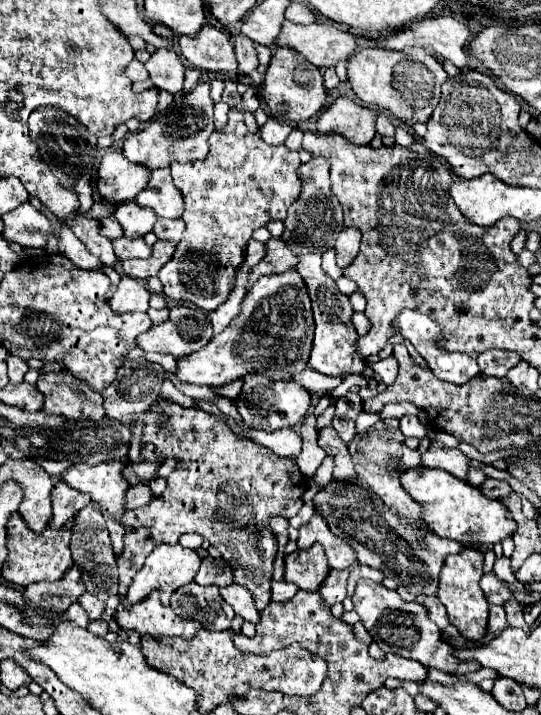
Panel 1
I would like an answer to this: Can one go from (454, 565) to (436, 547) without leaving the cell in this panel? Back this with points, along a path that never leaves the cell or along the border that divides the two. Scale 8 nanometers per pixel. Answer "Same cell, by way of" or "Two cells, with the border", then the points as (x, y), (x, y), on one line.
Two cells, with the border (436, 595), (444, 561), (447, 559), (447, 556), (459, 554), (464, 547)

